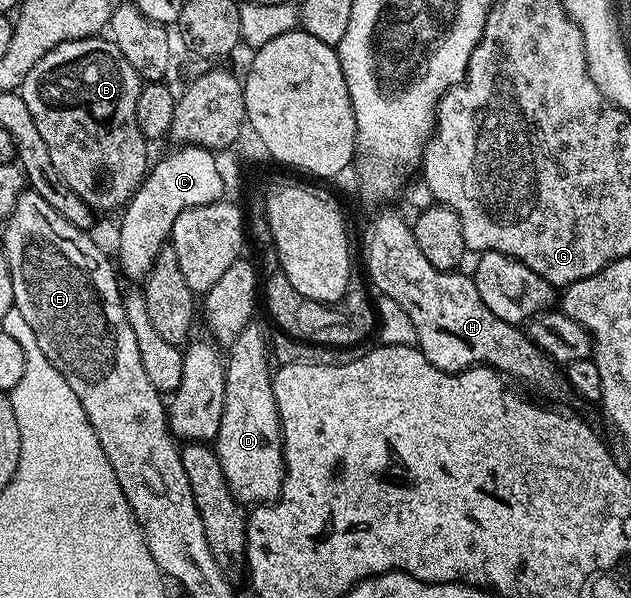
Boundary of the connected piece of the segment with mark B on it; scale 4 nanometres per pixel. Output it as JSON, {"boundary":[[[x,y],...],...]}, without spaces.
{"boundary":[[[106,37],[73,39],[56,45],[56,49],[52,49],[47,55],[40,57],[40,61],[36,61],[36,65],[32,65],[32,69],[22,82],[20,88],[22,100],[24,105],[28,105],[28,113],[32,113],[32,121],[36,121],[36,133],[40,133],[40,137],[44,137],[44,145],[48,145],[48,157],[52,157],[52,165],[56,165],[56,173],[62,178],[62,182],[68,185],[68,189],[72,189],[72,193],[76,193],[76,197],[83,199],[95,212],[114,210],[117,212],[119,209],[125,208],[137,193],[138,186],[146,179],[147,170],[151,166],[152,158],[150,159],[150,151],[146,148],[148,140],[140,129],[136,117],[136,105],[143,86],[144,80],[132,65],[132,61],[128,61],[128,57],[124,57],[124,53],[117,45]]]}

